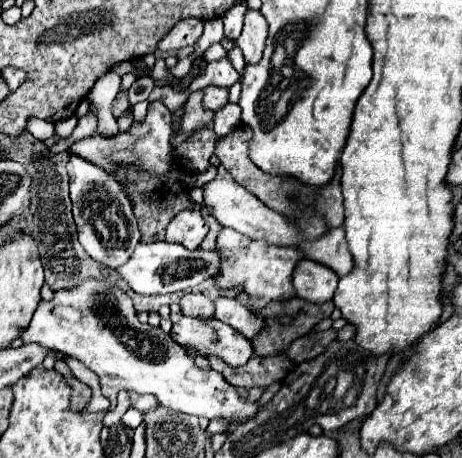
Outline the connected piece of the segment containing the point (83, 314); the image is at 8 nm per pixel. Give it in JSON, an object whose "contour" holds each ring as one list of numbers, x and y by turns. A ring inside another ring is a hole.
{"contour":[[91,278,79,286,55,290,53,300,49,300,49,302,41,300,39,302,39,306,31,318,31,324,27,328,23,328,23,332,19,332,19,338,25,344,37,342,49,350,63,352,63,354,73,356,79,362,83,362,89,370,93,370,99,376,103,396,107,396,109,400,121,388,123,390,135,390,139,394,157,396,157,400,163,406,167,406,175,412,205,416,209,420,225,418,227,422,243,422,259,410,259,404,243,402,239,398,235,386,227,384,227,380,223,380,223,376,219,376,219,372,197,368,193,364,193,360,185,354,185,350,171,336,165,336,161,332,161,328,151,328,149,324,141,324,137,320,137,312,133,308,131,298,127,296,127,292,123,292,121,288,117,288,105,280]]}

